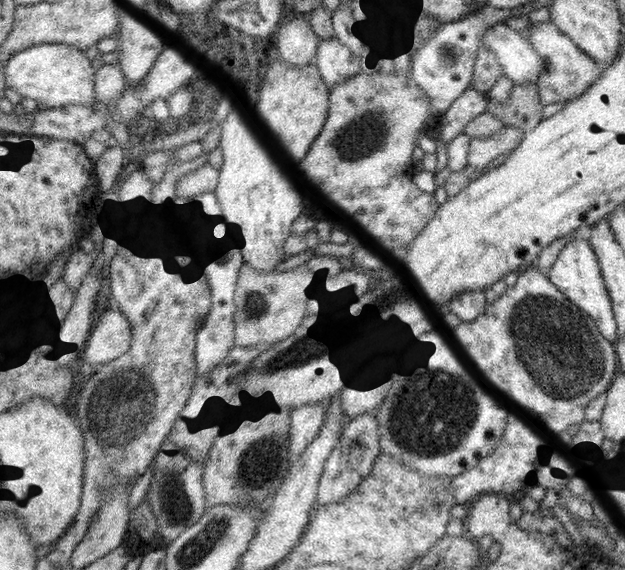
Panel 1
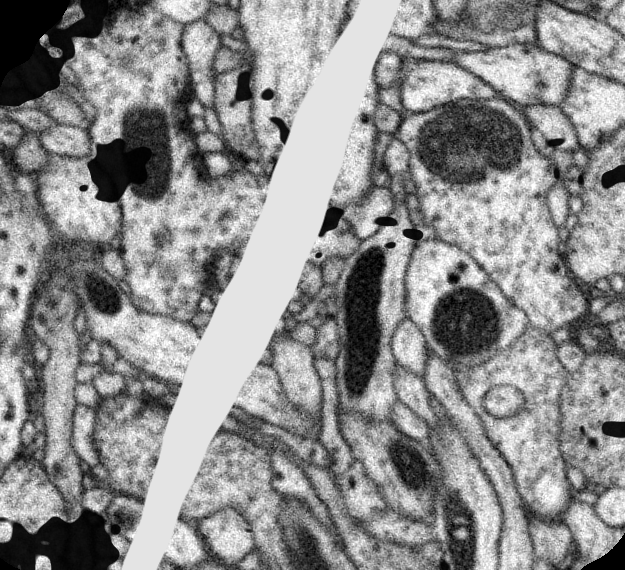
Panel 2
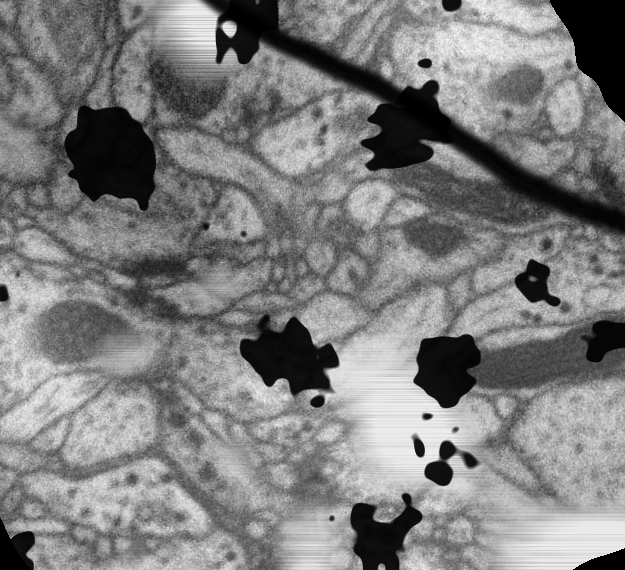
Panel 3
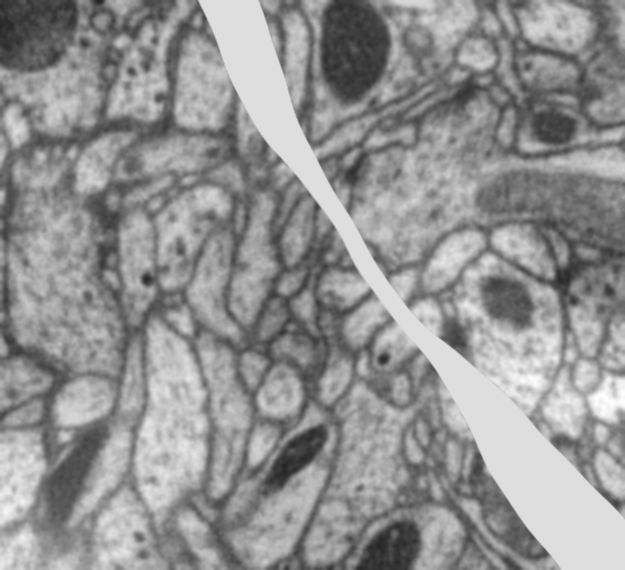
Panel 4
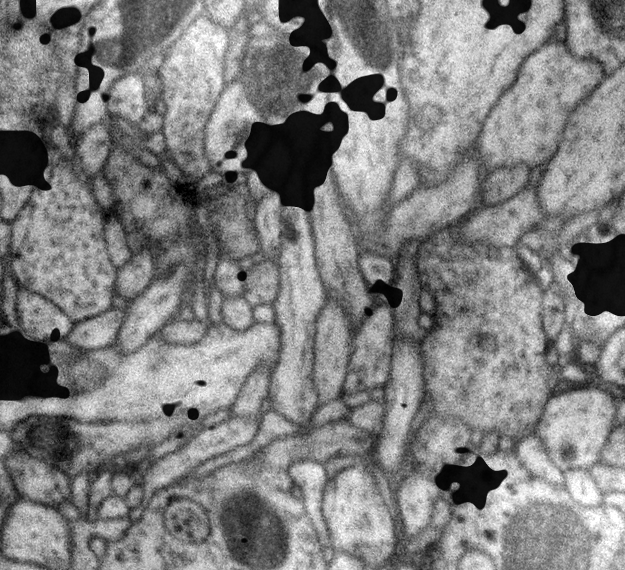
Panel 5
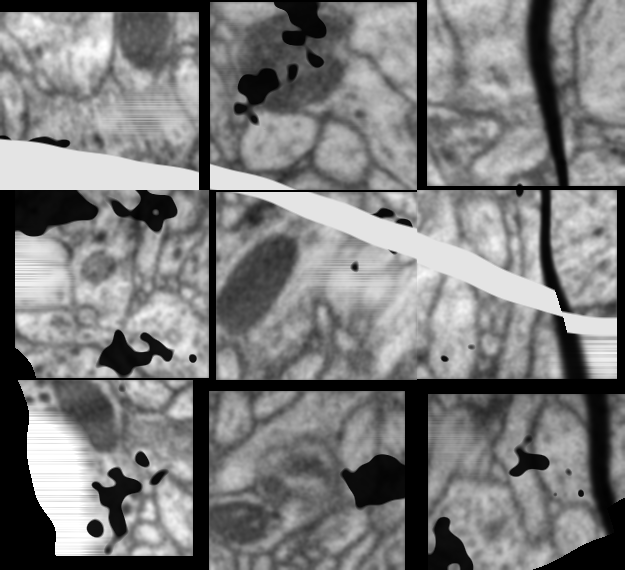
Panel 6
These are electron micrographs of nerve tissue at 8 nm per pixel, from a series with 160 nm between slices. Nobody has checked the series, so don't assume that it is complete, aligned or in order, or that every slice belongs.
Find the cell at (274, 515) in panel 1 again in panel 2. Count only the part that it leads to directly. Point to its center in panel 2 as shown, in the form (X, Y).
(411, 386)

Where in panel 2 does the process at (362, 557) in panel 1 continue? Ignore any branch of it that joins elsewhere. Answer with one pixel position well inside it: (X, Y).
(530, 439)

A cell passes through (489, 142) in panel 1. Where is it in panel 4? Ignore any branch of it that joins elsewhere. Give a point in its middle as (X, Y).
(402, 205)

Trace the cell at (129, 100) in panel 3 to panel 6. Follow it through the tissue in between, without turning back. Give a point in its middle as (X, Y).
(143, 389)

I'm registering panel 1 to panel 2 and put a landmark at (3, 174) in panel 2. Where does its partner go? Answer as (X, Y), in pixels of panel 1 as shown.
(278, 14)

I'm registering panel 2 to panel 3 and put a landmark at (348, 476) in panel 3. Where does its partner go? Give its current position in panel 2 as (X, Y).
(104, 409)

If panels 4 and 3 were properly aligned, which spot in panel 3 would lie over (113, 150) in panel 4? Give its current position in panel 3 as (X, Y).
(205, 480)

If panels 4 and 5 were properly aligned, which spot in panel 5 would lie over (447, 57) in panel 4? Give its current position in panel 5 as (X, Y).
(156, 509)

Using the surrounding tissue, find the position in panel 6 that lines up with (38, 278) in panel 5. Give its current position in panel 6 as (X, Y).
(162, 372)

